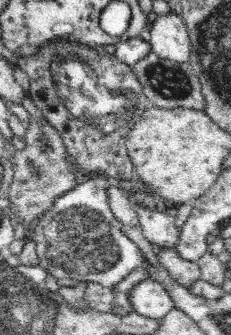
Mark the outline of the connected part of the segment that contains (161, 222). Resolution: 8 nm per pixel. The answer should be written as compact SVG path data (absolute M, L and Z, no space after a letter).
M134 205L134 208L140 217L143 235L151 244L161 249L177 247L181 230L176 226L176 216L172 212L163 208L158 212L149 212L144 206L140 208L138 205Z

